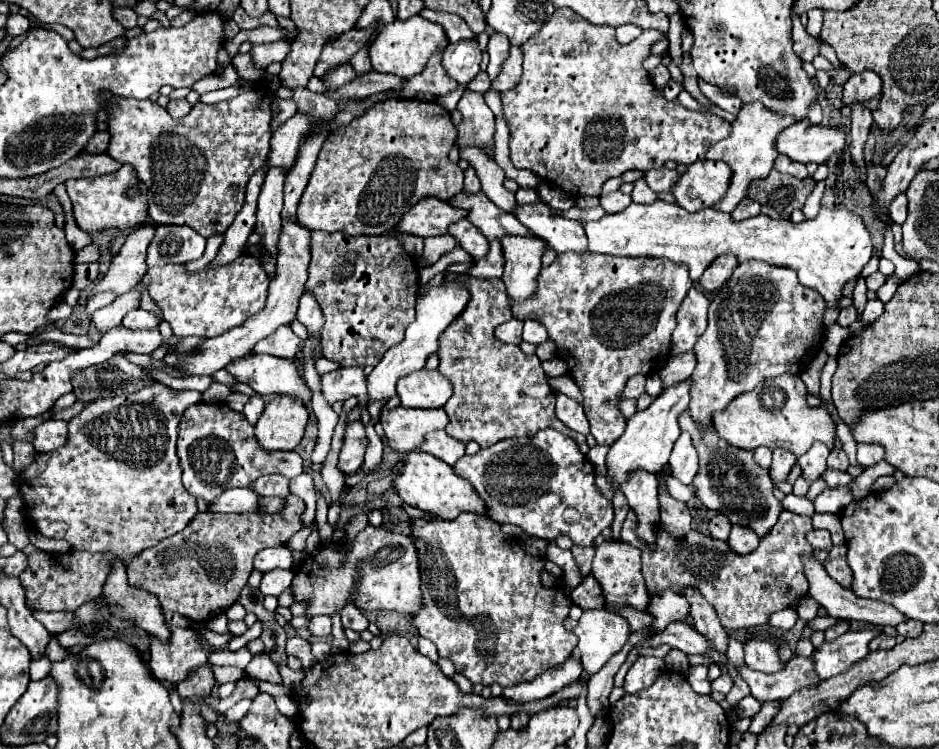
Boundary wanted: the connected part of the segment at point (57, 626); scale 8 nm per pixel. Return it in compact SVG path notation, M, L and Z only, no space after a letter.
M33 612L33 616L47 630L51 630L53 636L71 630L73 622L75 622L75 612Z

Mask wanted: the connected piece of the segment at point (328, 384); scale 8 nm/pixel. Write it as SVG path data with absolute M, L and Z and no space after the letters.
M353 366L353 368L339 368L335 372L329 372L321 376L323 384L323 396L329 404L337 400L347 400L347 398L357 398L358 405L362 407L361 421L364 425L370 421L370 415L365 408L368 402L367 376L363 368Z

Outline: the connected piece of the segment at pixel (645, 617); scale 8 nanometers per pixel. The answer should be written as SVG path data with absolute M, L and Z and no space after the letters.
M621 608L619 614L629 622L629 626L631 626L633 632L639 632L639 630L647 628L651 624L651 620L653 620L653 616L649 616L647 612L637 612L633 608Z

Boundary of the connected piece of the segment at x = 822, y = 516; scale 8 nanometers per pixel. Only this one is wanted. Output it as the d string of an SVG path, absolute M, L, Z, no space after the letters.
M815 513L812 517L812 525L813 528L825 528L825 530L829 530L835 546L845 544L845 536L843 536L841 522L839 522L839 516L837 514Z

